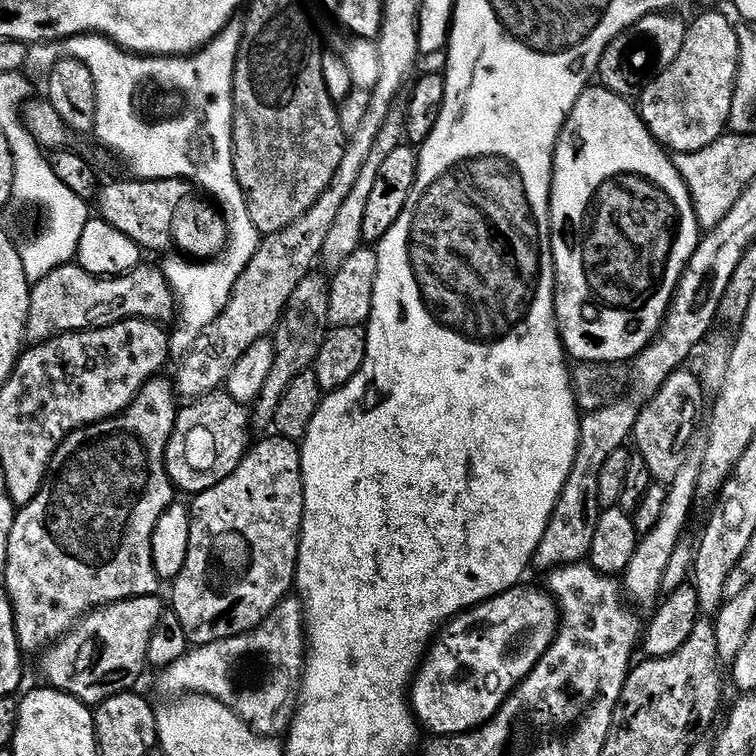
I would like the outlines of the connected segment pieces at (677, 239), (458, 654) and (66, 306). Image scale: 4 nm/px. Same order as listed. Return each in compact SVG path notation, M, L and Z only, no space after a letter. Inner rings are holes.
M596 87L585 88L584 93L578 98L574 110L570 110L564 129L560 132L559 138L556 139L556 152L552 155L552 209L550 210L550 218L552 219L552 257L556 267L556 322L567 355L573 361L588 361L616 366L619 360L629 359L628 361L631 361L639 356L640 351L655 340L656 333L660 331L660 325L664 323L664 316L668 313L668 307L672 304L672 295L675 294L680 280L684 279L687 264L700 244L702 229L700 230L701 221L696 214L692 189L684 180L684 174L680 171L677 161L652 137L652 132L644 125L639 111L633 105L631 108L628 105L629 101L621 96L619 91L612 89L611 92L608 88ZM614 114L616 114L616 132L608 140L602 134L606 134L606 130L612 130L612 116ZM614 154L616 154L614 174L608 174L606 178L602 178L596 184L588 182L588 178L592 178L592 174L606 172L606 168L610 170L610 166L608 166L610 162L606 162L606 160L608 160L608 156L614 156Z
M524 587L511 588L461 612L431 641L414 677L414 712L428 723L432 734L458 736L488 723L548 653L560 613L547 591Z
M79 263L63 264L60 268L46 278L35 281L31 285L30 308L28 310L28 328L26 336L32 344L43 344L45 340L52 340L62 332L87 332L90 328L105 328L116 324L119 320L154 320L168 322L177 311L177 298L172 292L171 285L165 273L159 268L151 268L144 264L133 272L121 271L119 276L95 276L93 272L87 272Z

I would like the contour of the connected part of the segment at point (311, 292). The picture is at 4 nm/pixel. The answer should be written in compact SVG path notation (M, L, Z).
M315 274L302 278L301 284L290 295L289 302L277 322L274 335L271 337L274 346L274 364L270 366L270 374L266 374L266 384L262 386L262 394L250 408L250 420L260 428L271 429L276 422L278 402L282 402L282 394L286 394L286 386L298 378L298 374L309 371L315 365L318 354L322 350L322 342L330 331L328 323L328 289L329 281Z

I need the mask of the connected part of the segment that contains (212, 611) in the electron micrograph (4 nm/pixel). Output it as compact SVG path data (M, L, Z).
M268 434L265 440L260 440L251 445L244 457L240 459L240 465L230 473L226 478L222 478L222 482L215 484L210 490L199 493L195 497L196 500L190 504L191 522L189 526L190 540L189 553L186 554L186 562L182 567L182 572L171 581L172 587L172 604L170 600L171 611L176 612L179 622L185 630L186 638L189 645L199 646L201 644L209 644L210 642L218 642L222 638L234 638L246 634L250 630L257 628L260 623L275 608L285 600L290 592L290 576L284 573L284 564L291 565L298 558L298 550L300 549L300 527L302 526L302 518L304 517L304 483L302 482L302 458L300 457L300 444L295 440L287 440L285 436L279 434Z

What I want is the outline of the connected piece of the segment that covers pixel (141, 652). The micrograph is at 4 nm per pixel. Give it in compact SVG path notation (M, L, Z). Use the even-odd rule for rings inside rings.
M153 594L149 596L136 596L124 599L122 601L115 601L112 604L105 604L103 607L95 608L89 612L86 616L79 621L80 623L80 636L73 636L73 634L68 634L72 637L72 640L67 640L68 644L64 644L64 648L58 648L60 652L55 649L56 657L56 683L51 686L60 689L61 692L68 692L72 696L76 696L81 703L87 706L97 706L103 703L104 700L110 699L111 696L120 695L123 692L135 689L136 683L140 680L140 675L143 674L144 668L149 667L148 663L148 648L150 646L150 640L152 635L154 635L155 627L158 626L159 620L162 618L164 612L166 611L166 604L159 600L159 595Z

